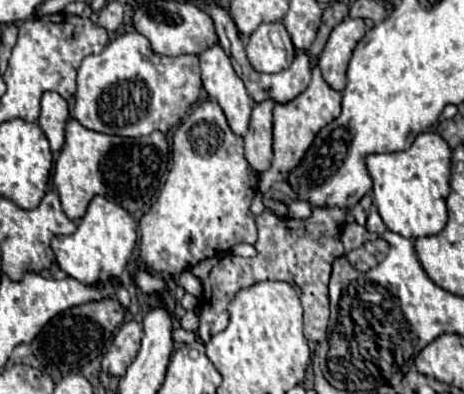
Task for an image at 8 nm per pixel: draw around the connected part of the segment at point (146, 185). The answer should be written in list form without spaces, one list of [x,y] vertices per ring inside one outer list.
[[[76,119],[66,123],[66,143],[54,165],[54,187],[60,195],[62,211],[72,219],[80,219],[92,197],[104,195],[106,199],[122,205],[128,213],[142,209],[160,185],[162,169],[168,169],[170,147],[166,135],[154,131],[146,137],[130,139],[118,135],[104,135],[82,127]]]

